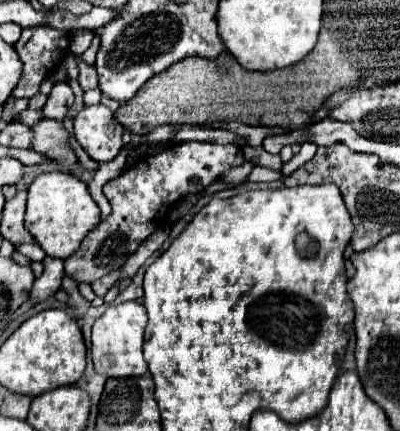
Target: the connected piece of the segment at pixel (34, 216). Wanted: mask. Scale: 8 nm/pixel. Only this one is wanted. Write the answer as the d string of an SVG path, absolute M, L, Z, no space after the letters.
M48 172L40 174L28 186L28 208L26 208L26 228L42 246L42 250L52 258L68 258L78 250L86 234L100 222L100 208L94 202L88 184L74 174Z

